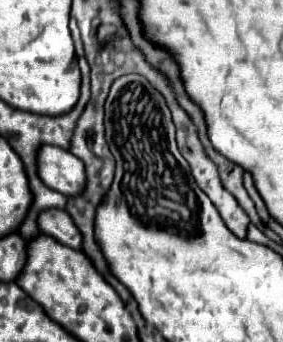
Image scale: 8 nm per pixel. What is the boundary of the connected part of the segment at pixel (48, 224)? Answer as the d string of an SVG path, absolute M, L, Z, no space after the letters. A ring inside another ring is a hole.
M45 210L39 214L39 228L43 234L55 238L57 242L63 242L65 246L71 246L73 250L83 250L83 236L79 230L75 230L75 222L71 222L71 216L65 210Z

